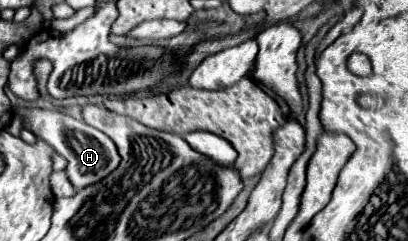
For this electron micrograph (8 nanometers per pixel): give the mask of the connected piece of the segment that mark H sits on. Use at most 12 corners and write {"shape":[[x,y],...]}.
{"shape":[[18,107],[24,129],[68,161],[76,189],[120,163],[110,137],[60,111]]}

